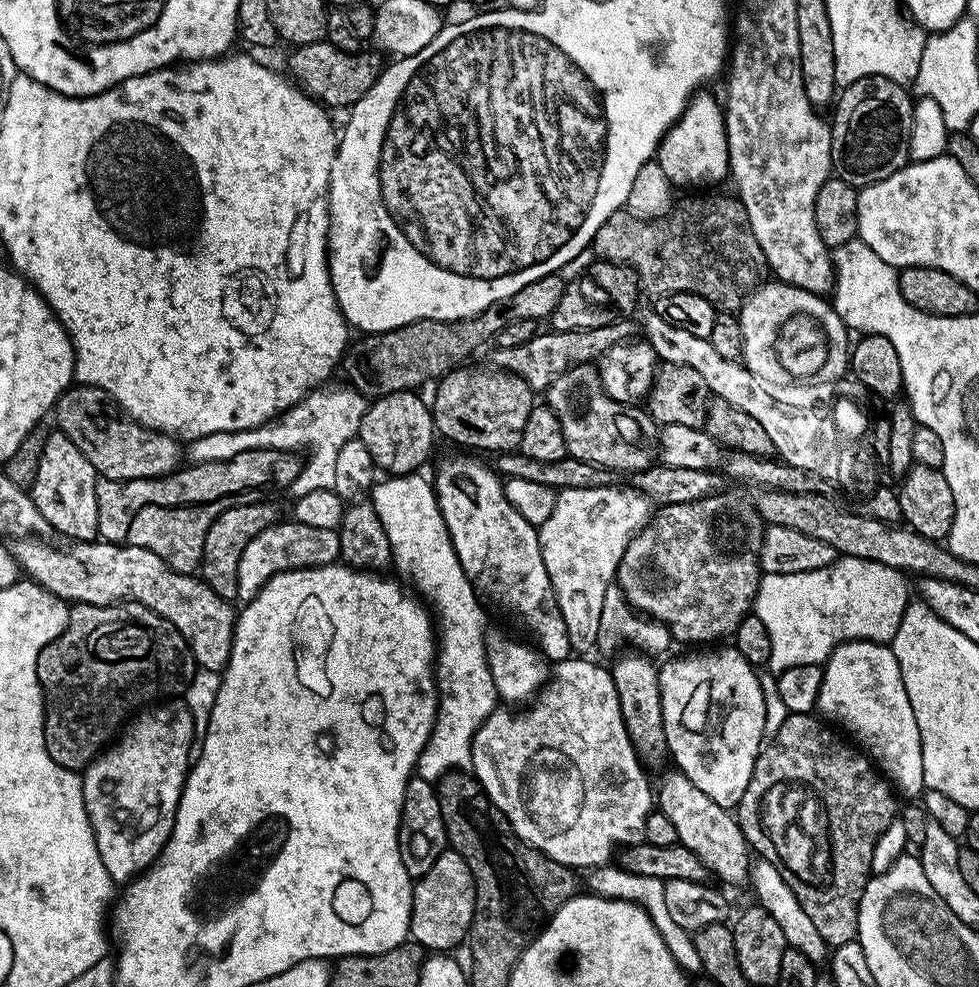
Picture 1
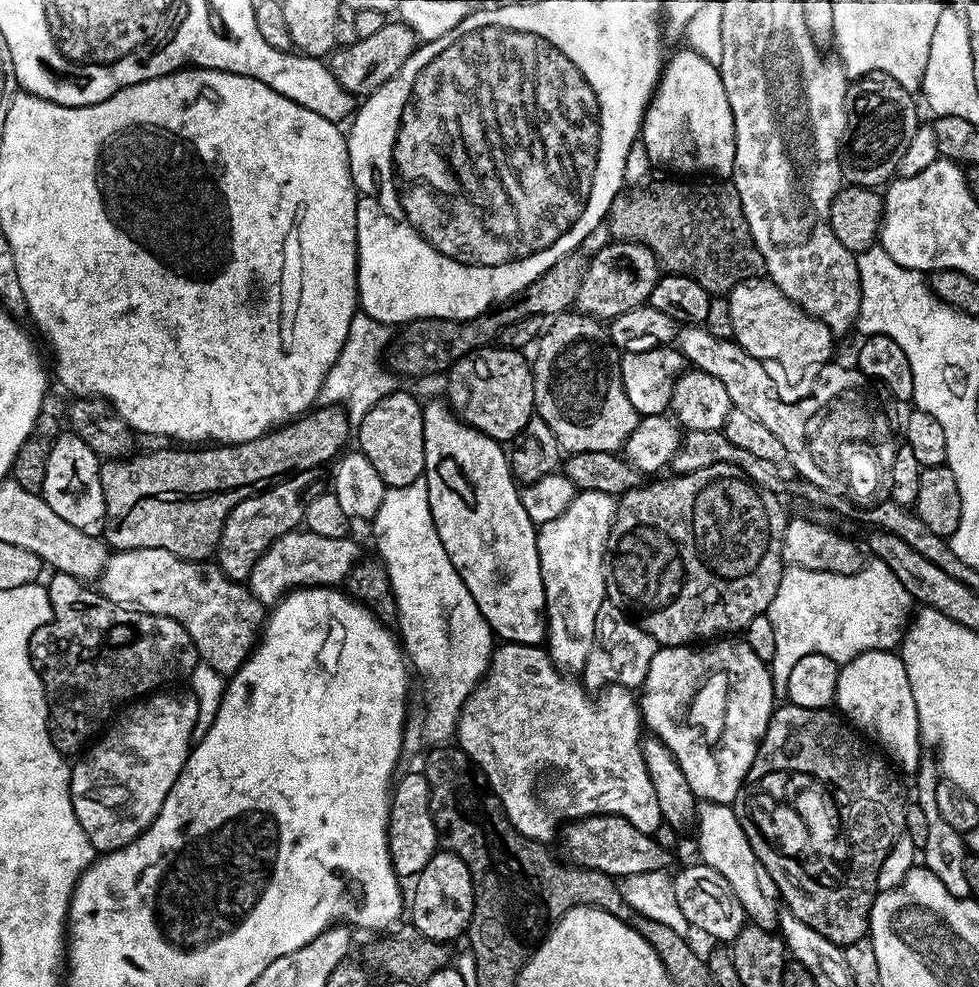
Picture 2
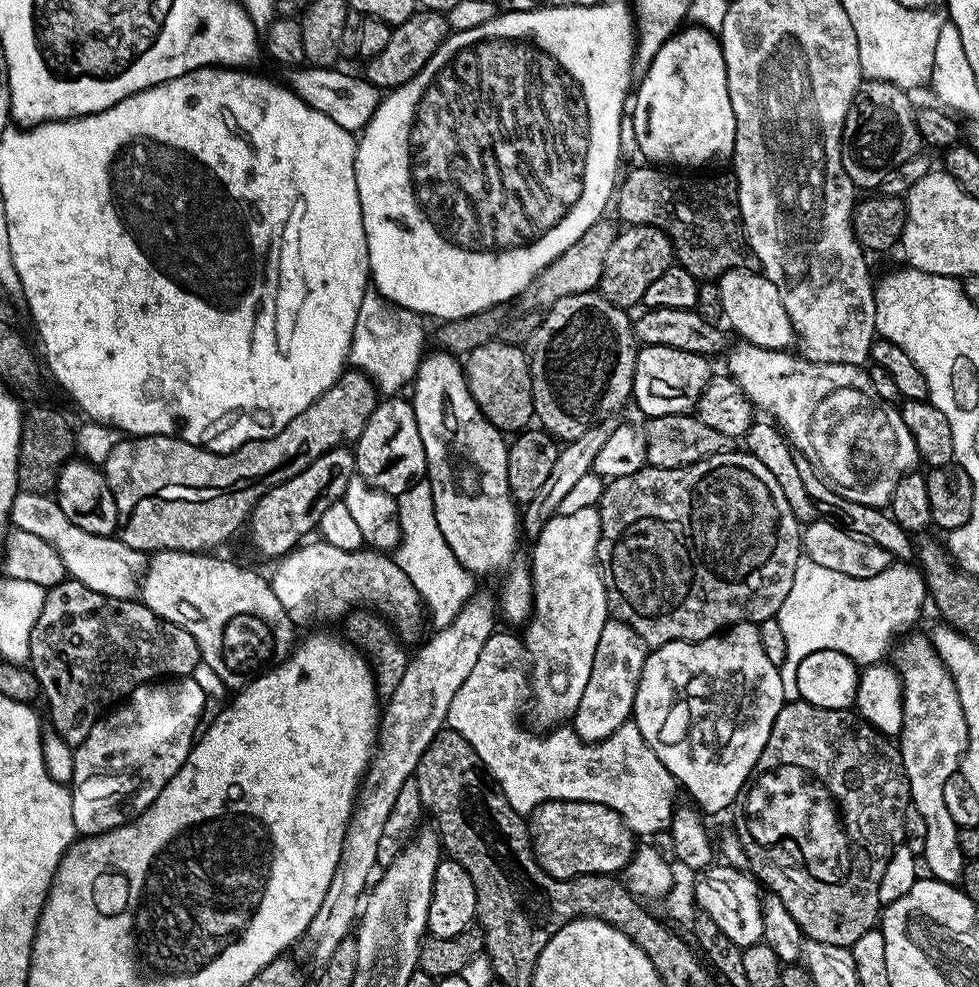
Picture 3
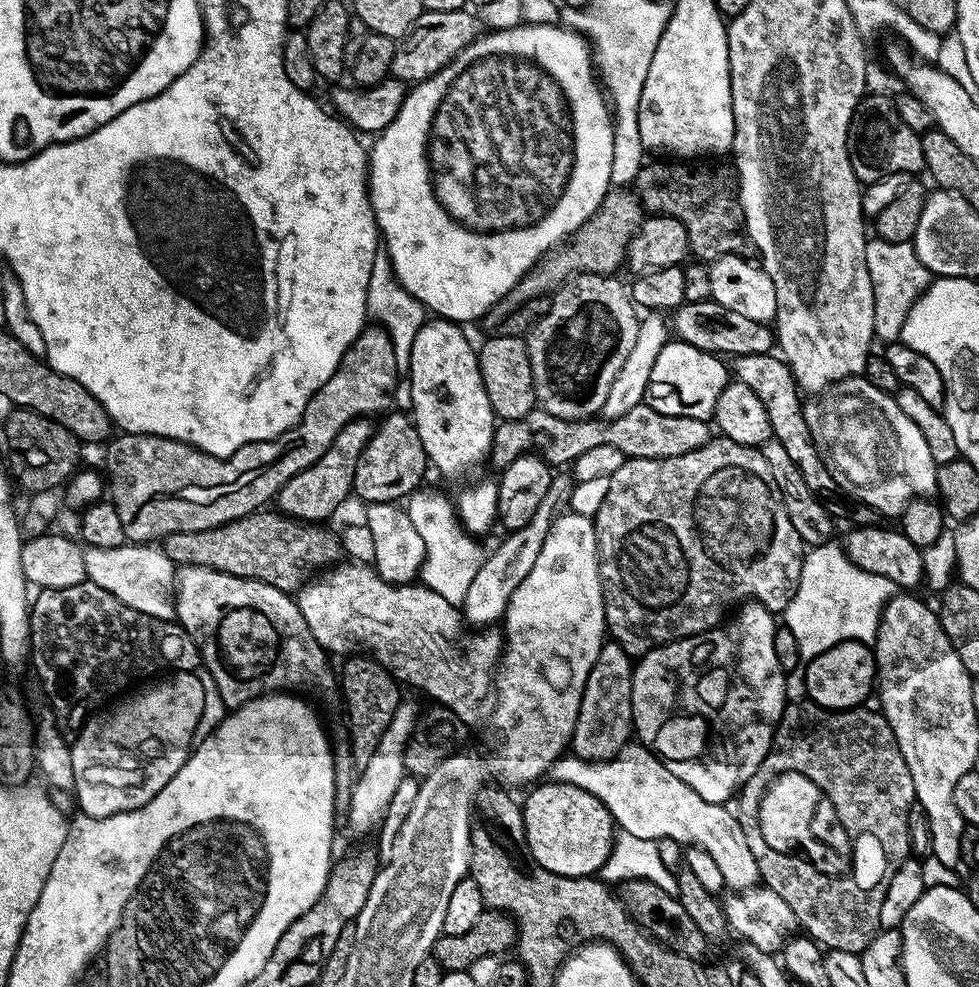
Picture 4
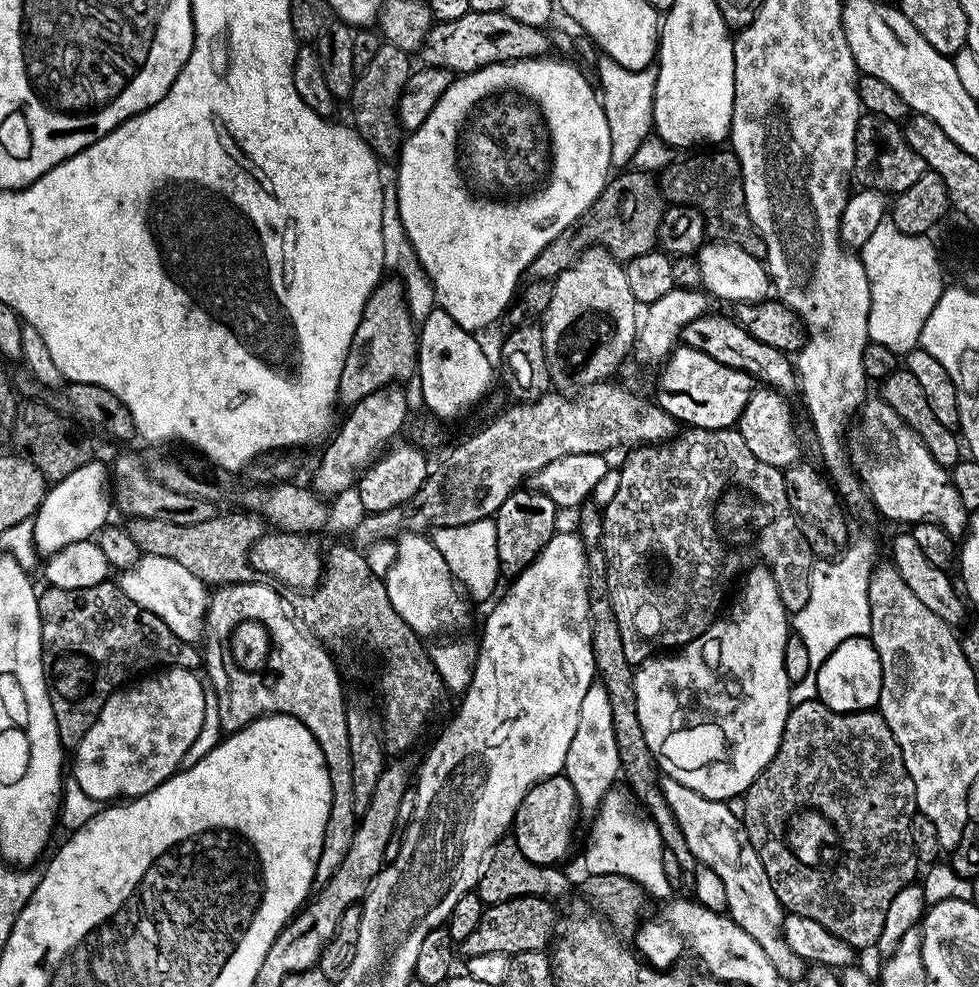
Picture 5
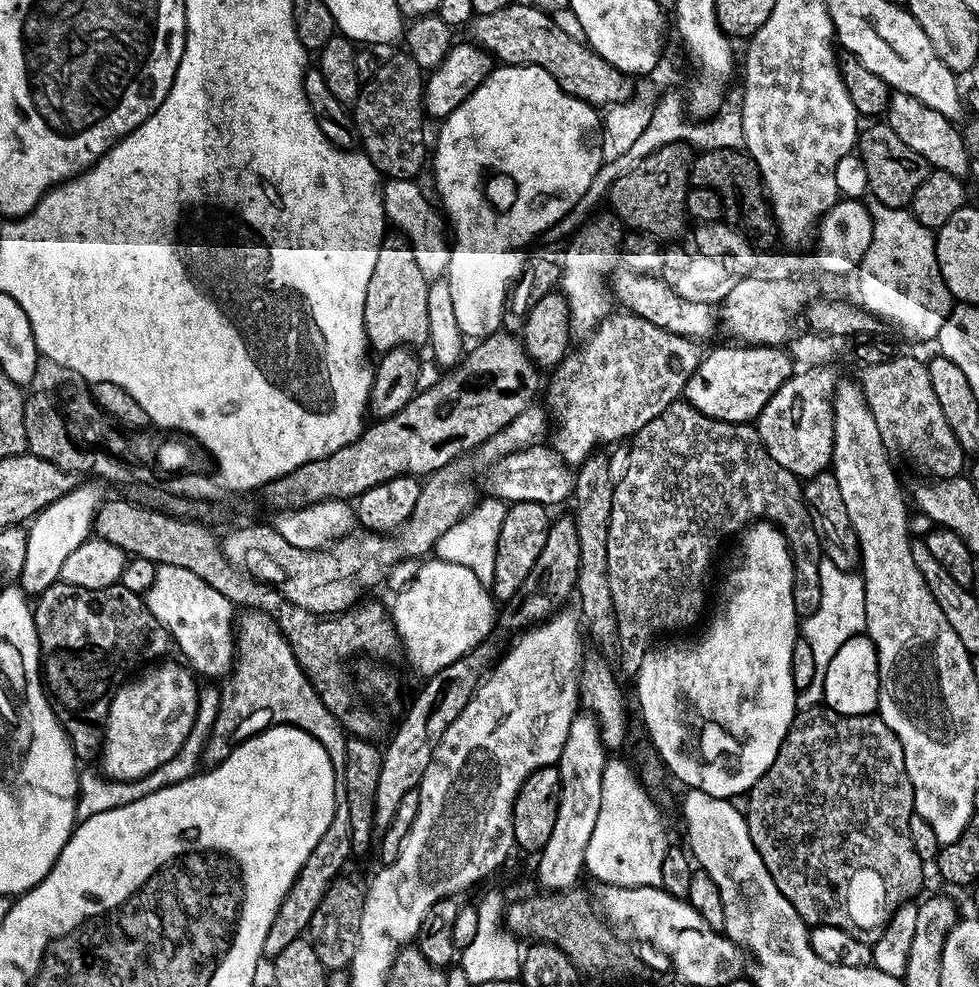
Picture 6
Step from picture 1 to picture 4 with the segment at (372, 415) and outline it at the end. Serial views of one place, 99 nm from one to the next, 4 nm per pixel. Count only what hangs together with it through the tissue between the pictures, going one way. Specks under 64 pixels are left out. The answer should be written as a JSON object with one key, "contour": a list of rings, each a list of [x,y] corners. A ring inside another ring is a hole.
{"contour":[[[389,411],[383,417],[385,420],[381,424],[377,423],[375,425],[366,450],[362,450],[362,458],[358,458],[358,470],[354,470],[352,491],[357,497],[360,495],[364,502],[368,504],[390,504],[403,501],[411,496],[417,488],[421,487],[423,480],[420,479],[423,478],[424,471],[429,471],[430,468],[430,461],[428,455],[424,452],[422,438],[418,438],[418,430],[416,429],[413,417],[408,414],[403,416],[402,413],[396,411]]]}

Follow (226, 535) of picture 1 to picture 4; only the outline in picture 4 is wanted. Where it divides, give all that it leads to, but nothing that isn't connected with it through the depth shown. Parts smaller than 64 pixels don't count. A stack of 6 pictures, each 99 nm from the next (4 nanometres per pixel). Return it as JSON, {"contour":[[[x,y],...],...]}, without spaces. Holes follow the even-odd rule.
{"contour":[[[368,418],[351,420],[346,426],[342,426],[342,430],[338,430],[338,438],[330,442],[326,454],[322,454],[318,462],[306,466],[306,470],[294,474],[290,482],[280,487],[274,501],[275,507],[294,520],[324,522],[347,496],[353,495],[354,470],[358,470],[358,458],[362,458],[362,450],[366,450],[373,431],[373,421]]]}

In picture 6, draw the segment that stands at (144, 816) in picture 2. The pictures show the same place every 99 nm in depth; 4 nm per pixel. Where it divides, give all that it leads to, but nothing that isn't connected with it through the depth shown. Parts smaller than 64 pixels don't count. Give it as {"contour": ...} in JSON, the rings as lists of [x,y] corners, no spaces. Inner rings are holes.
{"contour":[[[168,662],[145,667],[112,694],[98,765],[110,780],[137,780],[158,770],[158,766],[170,762],[182,750],[182,742],[186,742],[194,726],[198,684],[192,681],[193,673],[183,663],[164,663]]]}

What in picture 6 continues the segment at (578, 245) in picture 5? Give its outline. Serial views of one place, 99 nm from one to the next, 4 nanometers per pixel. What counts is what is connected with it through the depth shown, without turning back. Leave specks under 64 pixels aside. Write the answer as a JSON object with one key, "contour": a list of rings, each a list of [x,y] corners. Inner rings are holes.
{"contour":[[[685,144],[666,145],[636,162],[631,173],[618,178],[610,187],[608,204],[621,223],[631,231],[662,242],[674,242],[688,223],[685,199],[690,187],[692,154]]]}

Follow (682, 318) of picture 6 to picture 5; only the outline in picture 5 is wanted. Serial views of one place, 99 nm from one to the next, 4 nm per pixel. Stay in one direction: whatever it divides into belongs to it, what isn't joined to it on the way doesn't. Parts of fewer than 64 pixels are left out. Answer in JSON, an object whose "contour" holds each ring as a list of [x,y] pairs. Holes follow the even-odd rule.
{"contour":[[[705,314],[694,318],[680,332],[680,340],[694,350],[702,350],[702,354],[710,354],[714,362],[722,362],[722,366],[730,366],[734,370],[742,370],[753,381],[772,388],[781,394],[792,394],[797,391],[798,377],[789,353],[775,349],[747,332],[743,325],[731,315],[712,316]]]}

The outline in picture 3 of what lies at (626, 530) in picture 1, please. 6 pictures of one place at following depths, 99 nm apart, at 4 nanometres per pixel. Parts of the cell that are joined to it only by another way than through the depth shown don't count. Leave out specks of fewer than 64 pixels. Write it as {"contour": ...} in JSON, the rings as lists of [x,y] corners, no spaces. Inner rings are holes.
{"contour":[[[599,507],[584,508],[575,514],[566,514],[565,516],[551,516],[546,522],[544,529],[534,538],[536,544],[532,548],[532,564],[530,563],[530,575],[532,578],[532,615],[527,621],[526,627],[522,632],[522,639],[526,649],[526,655],[530,661],[530,696],[536,705],[532,712],[536,715],[536,720],[540,724],[547,726],[560,726],[565,722],[571,721],[573,714],[578,710],[578,702],[582,702],[582,694],[586,691],[586,682],[590,679],[590,666],[594,666],[594,650],[598,650],[598,638],[602,634],[602,626],[610,618],[610,609],[608,606],[608,595],[604,589],[604,578],[598,567],[596,551],[600,541],[600,510]]]}

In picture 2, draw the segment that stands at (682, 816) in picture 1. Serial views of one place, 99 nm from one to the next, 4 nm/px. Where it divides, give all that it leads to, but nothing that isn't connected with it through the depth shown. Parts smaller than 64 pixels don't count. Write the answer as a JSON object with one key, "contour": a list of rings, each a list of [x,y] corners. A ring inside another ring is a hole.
{"contour":[[[701,803],[694,832],[697,832],[696,844],[700,847],[699,859],[730,882],[738,902],[742,902],[745,917],[759,928],[775,929],[782,919],[780,891],[766,866],[762,866],[758,854],[754,854],[754,846],[750,846],[750,838],[746,838],[746,830],[742,830],[735,807],[732,804]]]}

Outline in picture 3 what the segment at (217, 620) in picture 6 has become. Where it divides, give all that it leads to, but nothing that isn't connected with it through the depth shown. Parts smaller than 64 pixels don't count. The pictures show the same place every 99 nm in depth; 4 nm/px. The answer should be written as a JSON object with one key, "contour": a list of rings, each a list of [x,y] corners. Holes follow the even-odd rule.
{"contour":[[[17,491],[12,503],[10,524],[13,529],[26,530],[26,534],[34,534],[35,537],[42,538],[42,542],[54,546],[58,558],[62,558],[65,573],[90,590],[119,600],[131,600],[137,595],[138,581],[146,567],[145,553],[135,552],[115,535],[86,534],[86,530],[74,526],[74,522],[70,522],[66,514],[62,514],[62,506],[58,506],[51,495],[39,496],[33,492]]]}

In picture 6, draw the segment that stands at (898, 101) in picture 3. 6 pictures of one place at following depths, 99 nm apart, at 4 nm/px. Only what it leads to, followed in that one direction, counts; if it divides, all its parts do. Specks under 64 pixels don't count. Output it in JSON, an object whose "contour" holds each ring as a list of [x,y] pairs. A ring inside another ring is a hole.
{"contour":[[[872,122],[868,129],[858,136],[858,153],[864,163],[864,176],[868,179],[868,188],[872,191],[871,199],[894,208],[911,205],[914,194],[922,182],[926,182],[930,165],[922,154],[914,154],[894,130],[890,130],[887,122]]]}

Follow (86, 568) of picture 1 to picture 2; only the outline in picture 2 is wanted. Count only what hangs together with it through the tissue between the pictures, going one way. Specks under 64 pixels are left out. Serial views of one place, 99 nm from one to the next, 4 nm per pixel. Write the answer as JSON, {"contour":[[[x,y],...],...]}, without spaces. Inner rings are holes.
{"contour":[[[130,548],[116,550],[104,563],[104,570],[98,577],[98,591],[110,602],[135,606],[141,612],[152,612],[155,616],[169,616],[178,622],[190,634],[196,647],[196,655],[201,661],[214,670],[231,674],[242,667],[245,660],[252,655],[258,643],[258,637],[266,619],[265,605],[254,598],[254,594],[243,583],[230,580],[220,567],[212,562],[183,560],[170,550],[161,548]]]}

